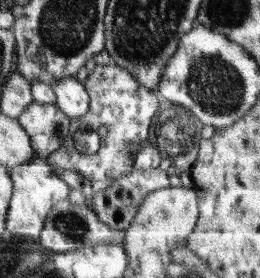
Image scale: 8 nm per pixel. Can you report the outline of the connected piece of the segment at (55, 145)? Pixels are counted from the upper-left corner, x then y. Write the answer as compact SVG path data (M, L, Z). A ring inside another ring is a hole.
M33 100L19 120L30 134L36 154L42 157L50 157L70 135L71 118L57 103L43 104Z

